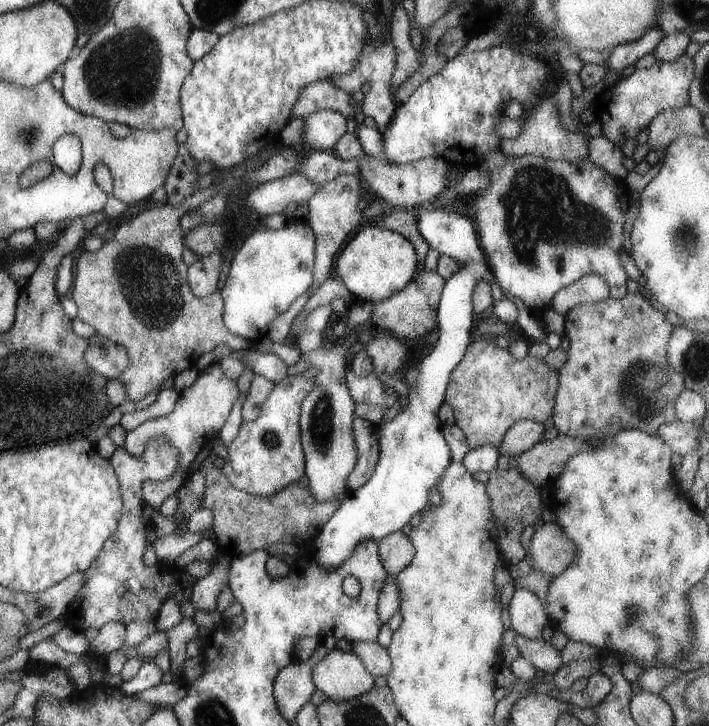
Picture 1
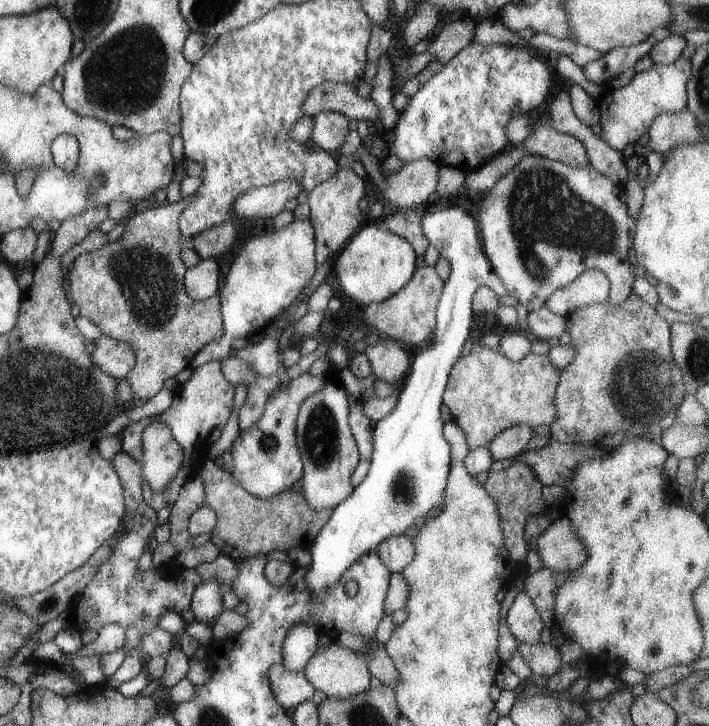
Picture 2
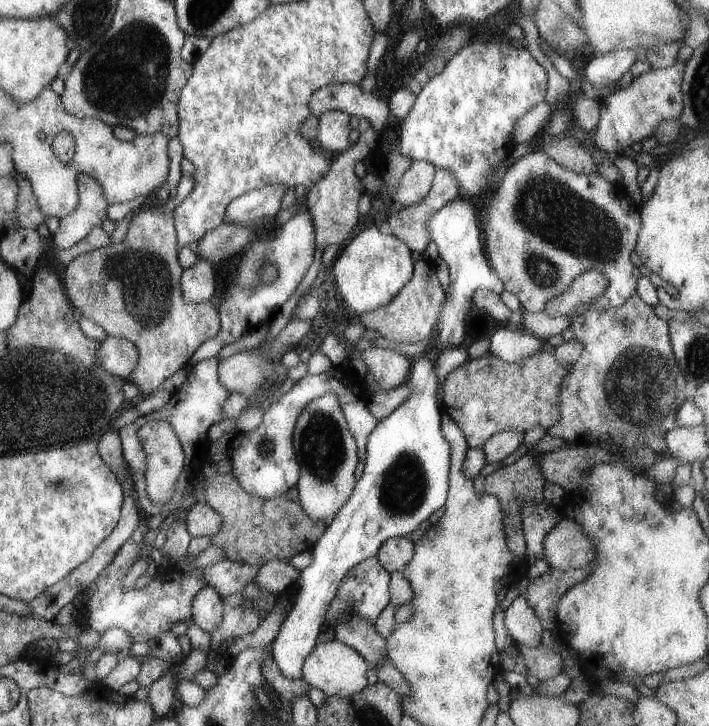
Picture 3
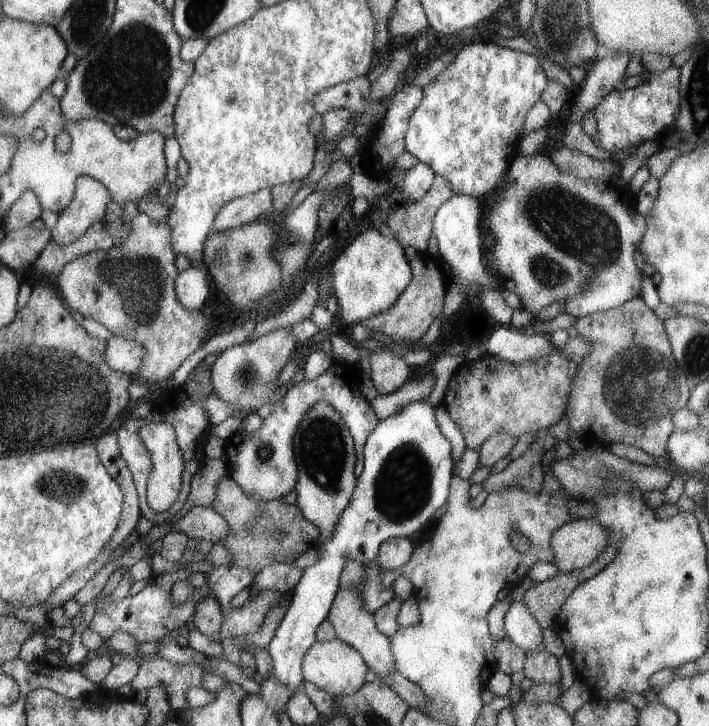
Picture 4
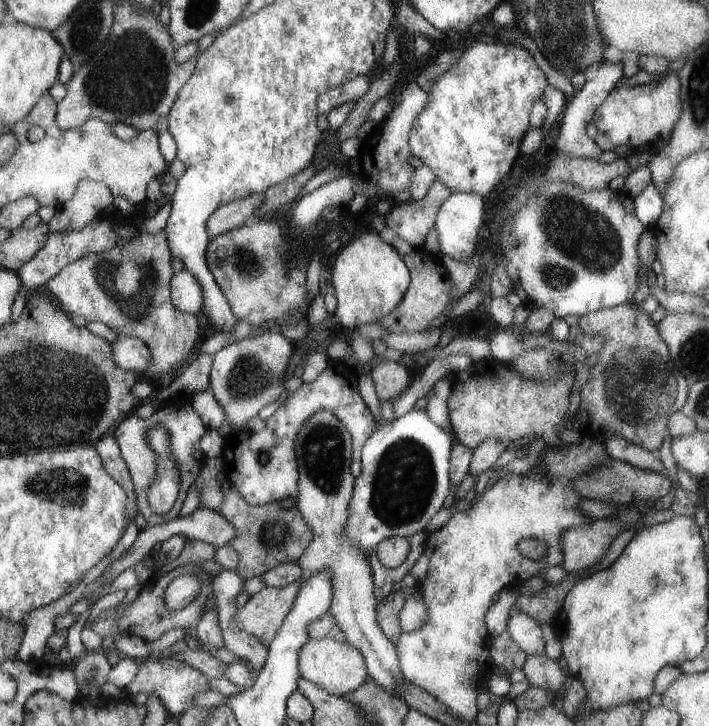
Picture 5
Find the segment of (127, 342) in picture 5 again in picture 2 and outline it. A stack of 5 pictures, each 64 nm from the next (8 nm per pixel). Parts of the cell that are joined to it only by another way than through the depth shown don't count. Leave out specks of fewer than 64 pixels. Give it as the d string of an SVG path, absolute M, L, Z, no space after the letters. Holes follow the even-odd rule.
M102 336L94 343L94 350L90 354L90 360L100 372L116 378L118 381L126 378L126 374L134 368L134 350L124 342Z

